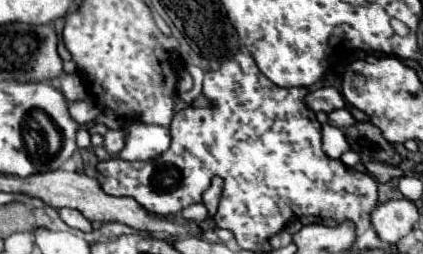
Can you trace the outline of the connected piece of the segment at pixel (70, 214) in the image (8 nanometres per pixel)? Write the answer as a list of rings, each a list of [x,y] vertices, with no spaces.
[[[61,208],[61,210],[59,210],[59,216],[61,216],[61,220],[63,220],[67,226],[71,226],[71,228],[77,228],[77,230],[81,230],[81,232],[91,232],[91,230],[93,230],[91,222],[89,222],[81,212],[77,212],[77,210]]]

